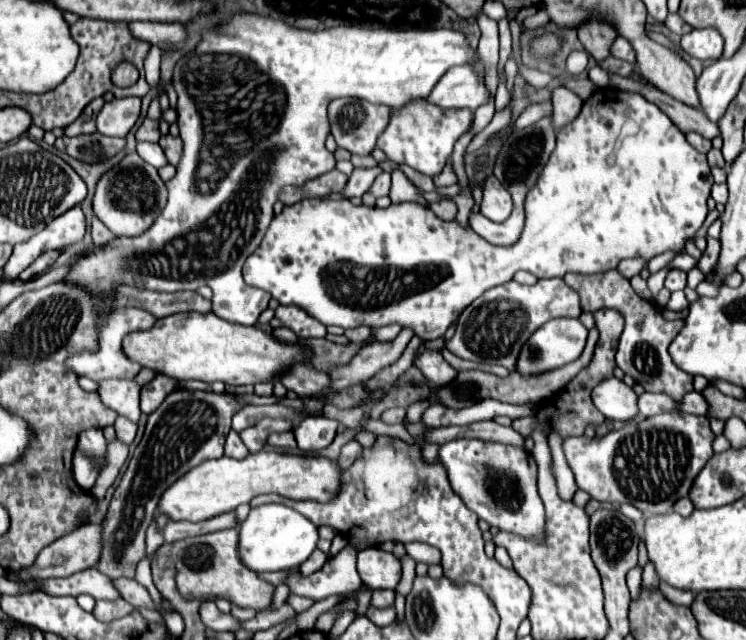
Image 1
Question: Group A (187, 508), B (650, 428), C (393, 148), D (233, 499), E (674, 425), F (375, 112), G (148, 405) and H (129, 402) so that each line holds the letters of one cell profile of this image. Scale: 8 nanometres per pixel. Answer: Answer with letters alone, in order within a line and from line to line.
A D
B E
C
F
G
H

